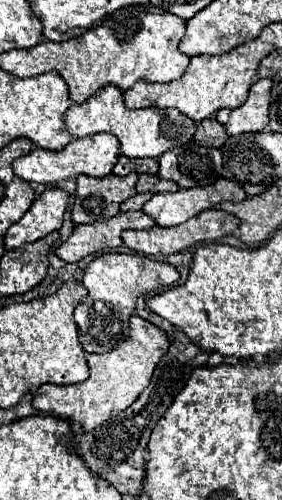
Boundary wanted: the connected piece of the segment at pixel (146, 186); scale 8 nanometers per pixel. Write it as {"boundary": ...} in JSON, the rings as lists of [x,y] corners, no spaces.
{"boundary":[[[140,174],[136,184],[138,194],[144,194],[144,192],[158,194],[158,192],[176,192],[176,190],[178,190],[178,184],[174,184],[172,180],[162,180],[154,174]]]}

